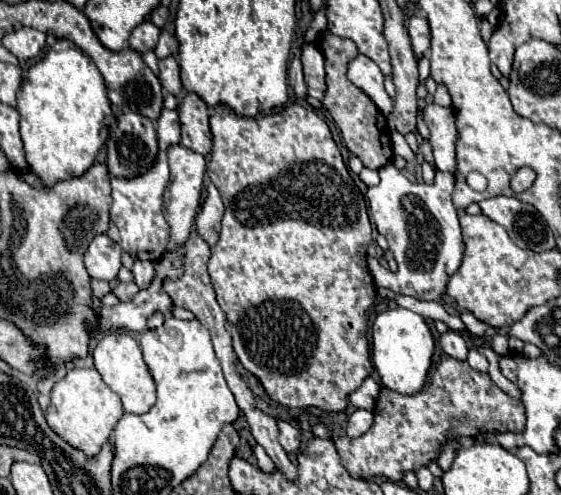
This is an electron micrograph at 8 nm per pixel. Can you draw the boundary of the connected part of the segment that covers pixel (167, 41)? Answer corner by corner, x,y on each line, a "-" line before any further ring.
163,31
163,35
159,37
159,43
155,47
155,53
159,59
163,59
165,55
175,55
177,53
177,39
171,37
167,31

